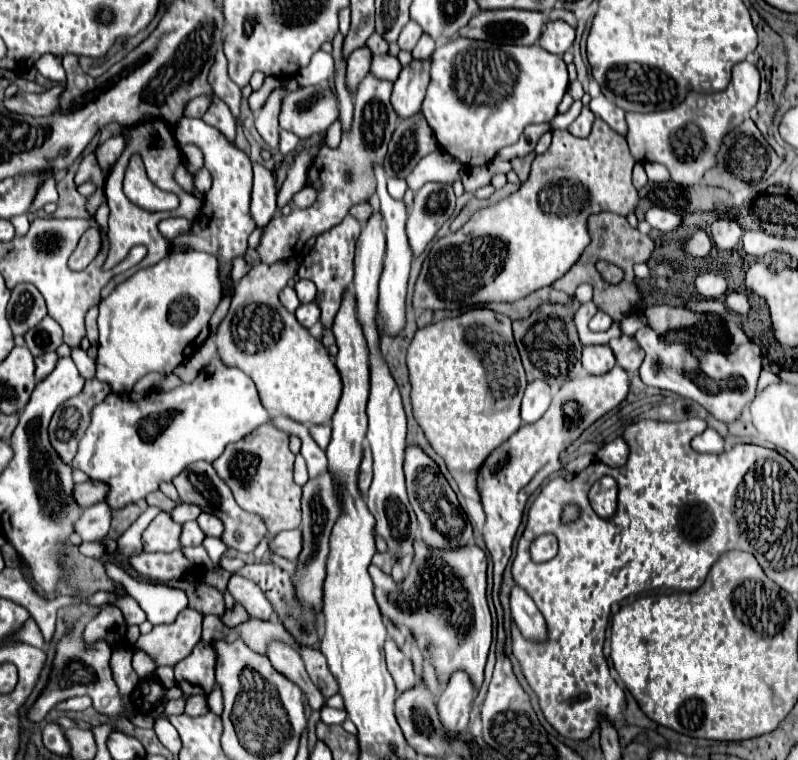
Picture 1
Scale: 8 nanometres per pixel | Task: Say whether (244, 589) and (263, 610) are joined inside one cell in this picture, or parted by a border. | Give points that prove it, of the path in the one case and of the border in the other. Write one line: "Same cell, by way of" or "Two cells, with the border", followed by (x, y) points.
Same cell, by way of (254, 597)

